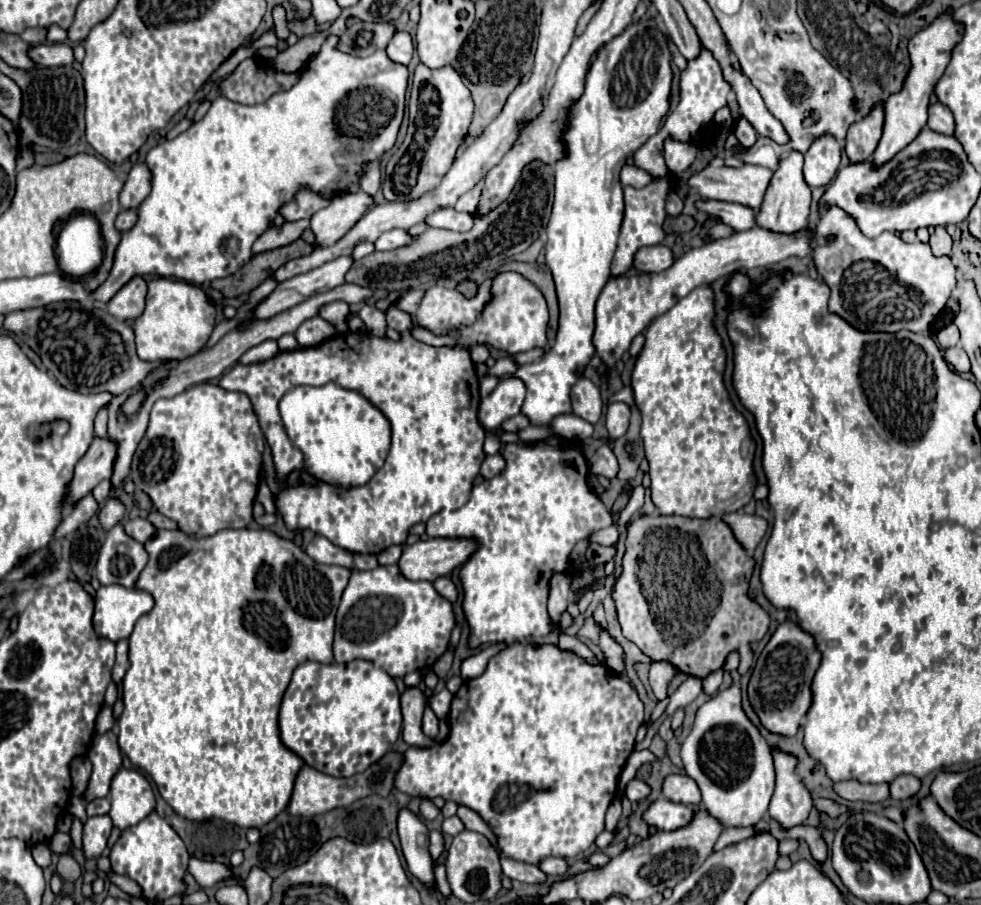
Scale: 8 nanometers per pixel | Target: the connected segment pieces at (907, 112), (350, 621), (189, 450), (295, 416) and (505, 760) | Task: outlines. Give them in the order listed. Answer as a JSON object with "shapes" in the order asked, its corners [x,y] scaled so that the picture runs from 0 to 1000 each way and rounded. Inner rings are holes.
{"shapes":[[[[966,10],[962,14],[958,14],[946,30],[942,30],[940,34],[936,34],[928,45],[926,45],[926,59],[928,59],[928,78],[922,87],[919,98],[913,105],[907,105],[903,109],[903,131],[901,131],[901,147],[899,154],[891,167],[891,180],[897,182],[905,176],[909,176],[909,171],[913,171],[913,167],[922,165],[936,147],[938,143],[944,138],[944,123],[946,123],[946,114],[948,114],[948,105],[956,92],[956,87],[960,85],[970,54],[981,45],[983,39],[983,28],[979,23],[972,21],[972,10]]],[[[406,624],[383,627],[379,631],[359,629],[355,649],[351,651],[345,680],[343,680],[343,704],[340,704],[340,730],[375,728],[381,735],[396,741],[400,748],[412,748],[424,739],[436,739],[457,717],[459,699],[463,695],[463,673],[440,644],[412,640]]],[[[204,423],[175,441],[161,441],[157,445],[151,476],[135,507],[135,531],[153,547],[165,569],[181,578],[186,589],[206,596],[226,585],[253,582],[265,534],[267,505],[269,481],[253,436],[230,432],[218,423]]],[[[334,423],[330,428],[300,428],[285,443],[285,459],[298,490],[310,501],[312,520],[320,527],[343,534],[349,538],[363,538],[375,534],[375,529],[391,514],[398,494],[398,472],[391,459],[383,454],[367,434],[351,432],[349,428]]],[[[522,710],[520,715],[512,717],[497,730],[497,737],[489,748],[483,748],[483,750],[477,750],[471,755],[471,759],[467,761],[467,766],[461,772],[461,779],[459,779],[457,817],[438,828],[420,825],[420,832],[416,825],[416,830],[412,832],[410,848],[406,850],[406,854],[402,859],[402,867],[410,876],[420,878],[420,881],[451,881],[455,885],[463,885],[463,887],[483,894],[506,920],[510,943],[514,947],[542,954],[542,956],[546,956],[550,949],[555,949],[559,945],[587,947],[587,945],[595,943],[606,931],[606,927],[616,918],[616,898],[628,876],[630,856],[632,856],[636,843],[640,841],[642,832],[646,830],[648,808],[654,799],[656,799],[656,781],[654,781],[650,766],[642,759],[642,755],[638,750],[634,750],[632,746],[626,746],[616,733],[599,733],[595,726],[587,724],[585,719],[571,717],[569,713],[563,713],[563,710],[552,710],[552,713]]]]}

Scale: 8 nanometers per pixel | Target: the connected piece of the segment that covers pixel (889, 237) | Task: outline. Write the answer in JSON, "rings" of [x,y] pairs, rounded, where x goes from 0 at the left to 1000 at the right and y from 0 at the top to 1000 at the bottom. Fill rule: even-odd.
{"rings":[[[848,229],[846,233],[842,233],[834,249],[832,249],[832,277],[830,277],[830,291],[834,295],[834,299],[838,302],[838,308],[844,313],[844,317],[848,319],[848,326],[846,326],[846,344],[848,346],[854,346],[856,350],[860,350],[869,361],[877,364],[877,366],[905,366],[905,368],[913,368],[913,366],[919,366],[919,364],[926,364],[926,366],[932,366],[932,368],[940,368],[946,364],[946,359],[949,359],[954,348],[962,341],[966,328],[970,326],[970,319],[975,315],[975,295],[970,291],[970,286],[966,282],[960,282],[960,284],[954,284],[950,280],[950,275],[946,269],[940,269],[934,266],[932,269],[924,269],[913,260],[913,257],[903,257],[903,260],[897,260],[897,262],[891,262],[891,264],[885,264],[877,257],[877,253],[873,251],[871,242],[864,240],[858,231],[854,229]],[[842,260],[852,260],[848,269],[842,269],[840,262]],[[873,288],[891,288],[895,291],[895,295],[899,293],[905,304],[903,306],[883,306],[881,310],[881,322],[862,322],[860,324],[860,299],[866,297]],[[924,319],[932,319],[938,328],[938,333],[932,337],[926,328],[924,328]]]}

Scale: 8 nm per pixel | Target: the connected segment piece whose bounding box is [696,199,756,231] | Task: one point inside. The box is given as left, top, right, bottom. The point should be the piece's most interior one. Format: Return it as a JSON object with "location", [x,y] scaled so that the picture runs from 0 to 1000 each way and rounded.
{"location":[753,240]}

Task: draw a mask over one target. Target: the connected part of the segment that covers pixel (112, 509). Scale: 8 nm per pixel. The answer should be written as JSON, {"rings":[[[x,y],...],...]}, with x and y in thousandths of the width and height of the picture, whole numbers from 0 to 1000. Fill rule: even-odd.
{"rings":[[[112,549],[112,551],[108,554],[108,558],[106,558],[106,560],[102,562],[102,567],[100,567],[100,573],[102,573],[102,580],[104,580],[106,589],[110,589],[116,580],[124,578],[126,567],[128,567],[126,556],[124,556],[120,549]]]}

